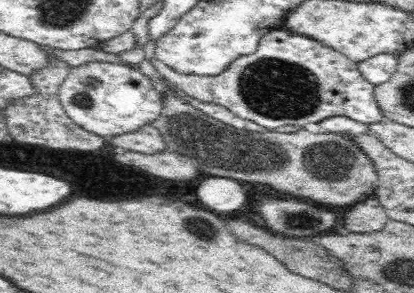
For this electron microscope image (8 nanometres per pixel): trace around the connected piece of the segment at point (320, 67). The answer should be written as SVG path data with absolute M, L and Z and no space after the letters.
M286 29L267 33L256 53L239 57L223 74L213 78L174 74L155 57L150 63L164 79L187 95L220 104L236 117L254 121L269 130L282 125L304 126L333 117L346 117L361 125L384 120L374 100L374 86L358 74L354 62L340 52L292 35Z

